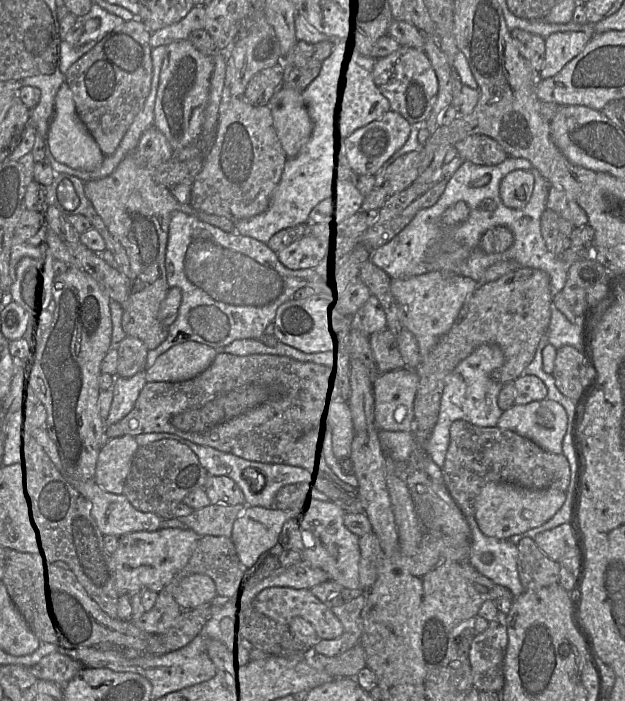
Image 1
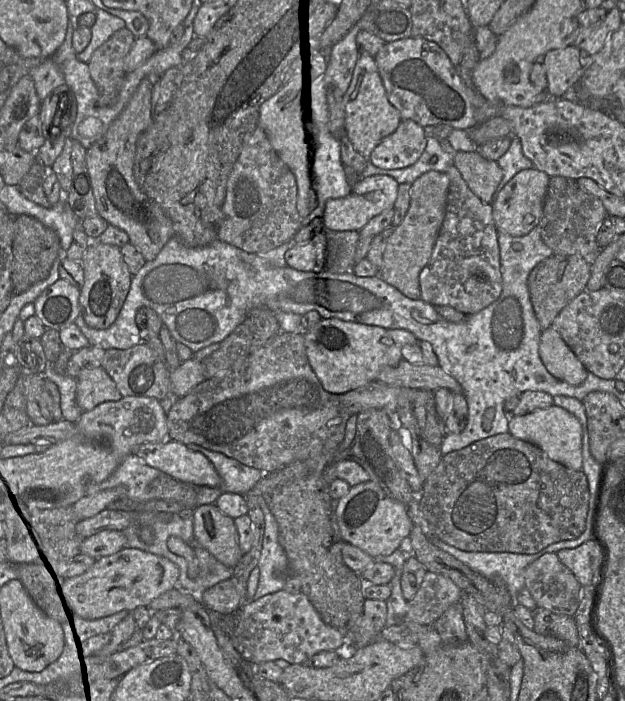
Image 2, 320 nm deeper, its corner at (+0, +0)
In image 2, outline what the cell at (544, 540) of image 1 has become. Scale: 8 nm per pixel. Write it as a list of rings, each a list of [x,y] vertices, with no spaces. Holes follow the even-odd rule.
[[[588,540],[576,548],[562,549],[556,554],[582,586],[591,586],[592,591],[595,590],[604,561],[604,550],[597,540]]]

